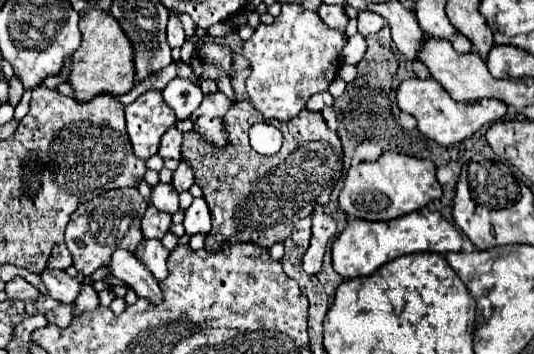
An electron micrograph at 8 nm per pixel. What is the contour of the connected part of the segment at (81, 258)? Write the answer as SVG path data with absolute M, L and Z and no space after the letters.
M137 188L109 190L109 192L93 198L91 202L81 204L73 212L73 216L67 224L67 234L65 234L65 244L69 246L69 250L73 254L73 266L77 268L77 272L83 276L91 276L97 268L101 268L105 264L105 260L109 260L109 256L117 248L135 252L137 244L143 240L141 218L145 214L147 206L149 206L147 200L139 194Z

